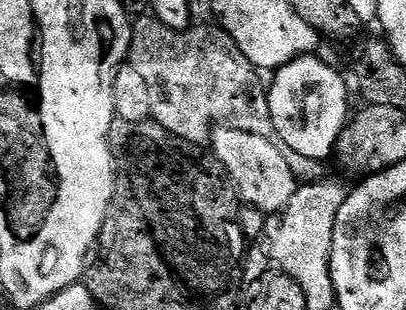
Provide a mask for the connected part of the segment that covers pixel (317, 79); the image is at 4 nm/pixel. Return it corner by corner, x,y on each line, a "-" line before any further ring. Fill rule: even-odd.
302,56
293,62
288,62
272,75
273,83
267,86
269,103
271,104
271,120
275,124
275,132
280,145
289,154
298,154
310,160
325,158
334,153
337,141
351,117
349,110
349,90
345,87
345,78
333,66
328,66
318,56

